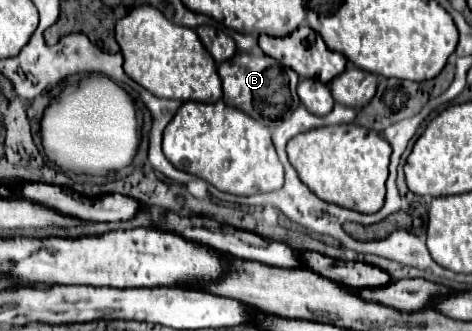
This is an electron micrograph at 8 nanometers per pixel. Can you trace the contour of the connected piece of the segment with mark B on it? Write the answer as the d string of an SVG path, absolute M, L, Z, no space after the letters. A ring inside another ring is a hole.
M258 43L252 52L236 52L230 60L218 64L218 74L222 78L224 104L234 106L258 122L264 122L270 128L276 128L286 112L294 108L294 96L288 88L288 76L282 74L282 66L265 55Z

